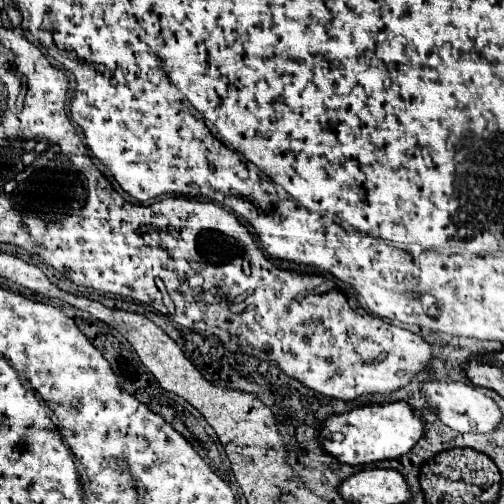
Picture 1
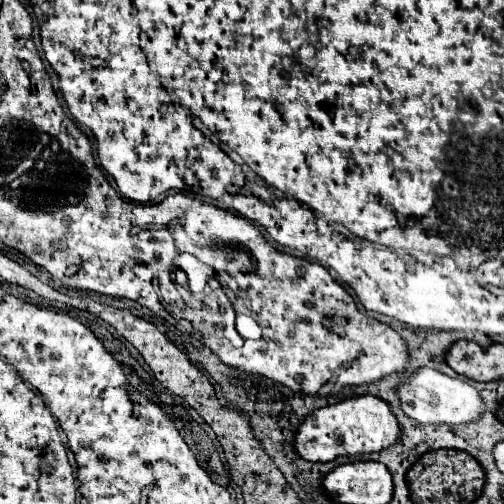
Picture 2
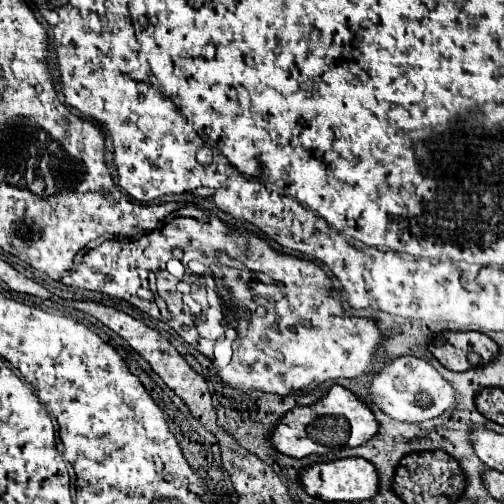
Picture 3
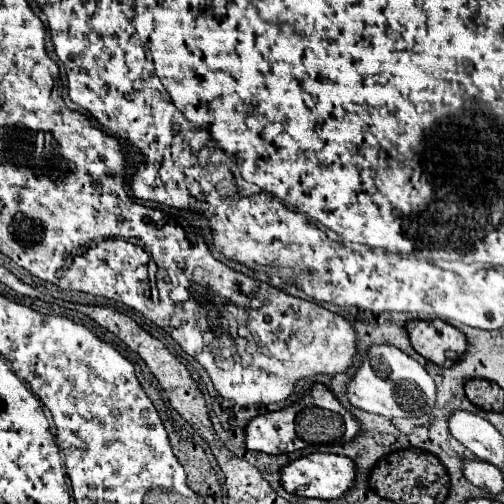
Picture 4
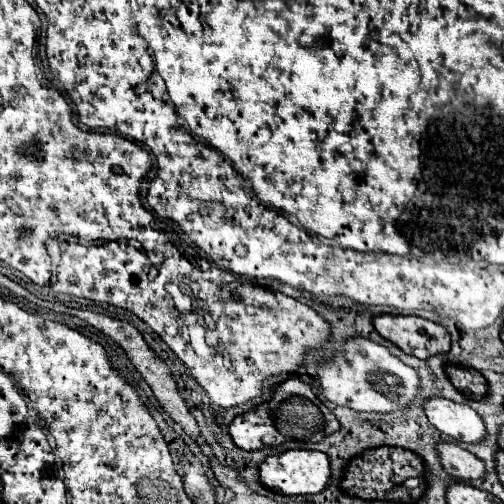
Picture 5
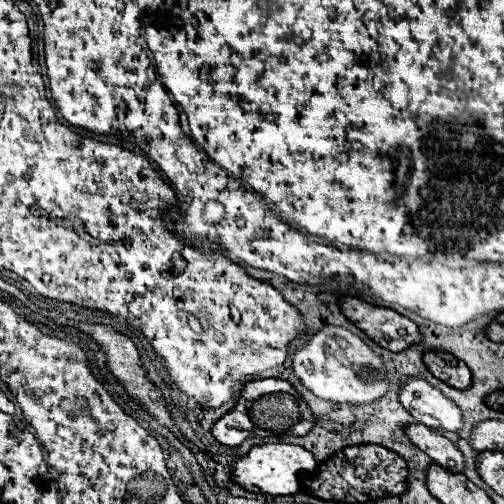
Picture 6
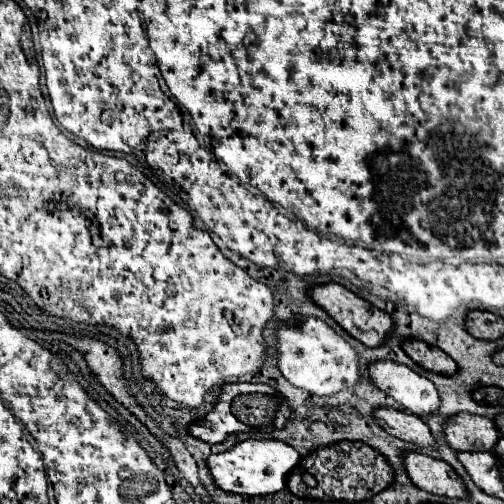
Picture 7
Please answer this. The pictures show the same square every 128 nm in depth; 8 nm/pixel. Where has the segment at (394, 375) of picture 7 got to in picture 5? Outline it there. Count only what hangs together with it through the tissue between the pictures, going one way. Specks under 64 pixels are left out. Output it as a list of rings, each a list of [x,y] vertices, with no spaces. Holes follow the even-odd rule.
[[[430,396],[422,408],[428,422],[454,440],[478,442],[484,438],[484,424],[468,404],[458,404],[442,396]]]

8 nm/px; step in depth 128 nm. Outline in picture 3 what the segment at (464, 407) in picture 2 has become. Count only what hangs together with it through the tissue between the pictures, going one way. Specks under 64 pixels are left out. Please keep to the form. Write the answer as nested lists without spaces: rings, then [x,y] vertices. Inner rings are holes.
[[[398,356],[382,370],[378,370],[368,386],[368,396],[386,416],[402,422],[430,420],[434,416],[440,416],[440,412],[454,408],[456,402],[452,386],[444,382],[428,362],[414,356]]]

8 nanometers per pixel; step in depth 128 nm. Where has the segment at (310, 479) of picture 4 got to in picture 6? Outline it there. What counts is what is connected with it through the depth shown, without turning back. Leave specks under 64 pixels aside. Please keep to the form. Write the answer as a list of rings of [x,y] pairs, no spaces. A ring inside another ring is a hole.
[[[258,444],[254,446],[246,456],[240,460],[234,460],[230,464],[230,474],[232,482],[242,486],[248,492],[260,492],[260,494],[270,494],[270,496],[284,496],[284,494],[296,494],[300,492],[300,478],[298,472],[314,472],[318,468],[318,462],[314,456],[304,450],[302,446],[292,446],[292,444]]]

